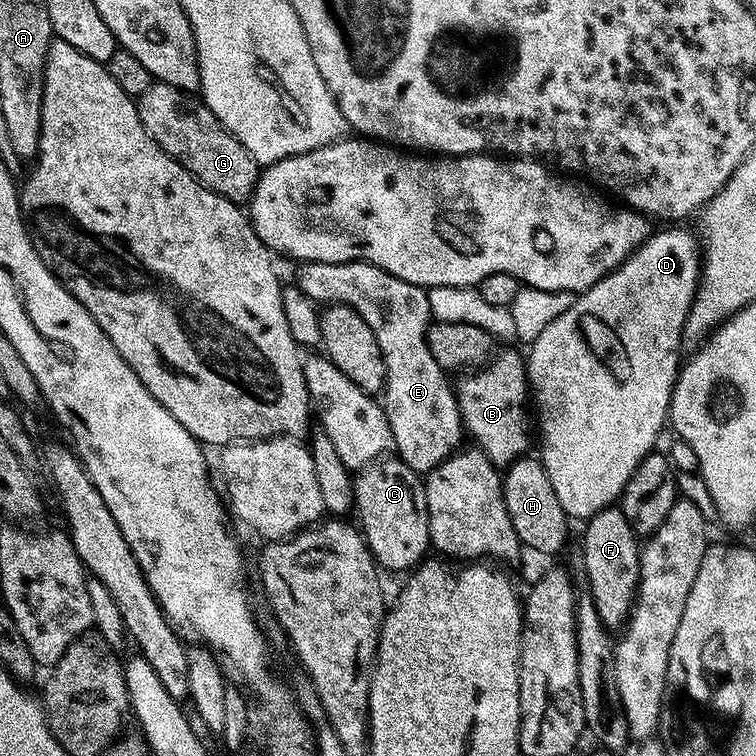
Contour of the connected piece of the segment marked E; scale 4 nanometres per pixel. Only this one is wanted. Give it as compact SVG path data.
M303 261L297 268L295 285L310 299L318 304L340 303L351 306L362 314L366 326L374 330L378 338L380 352L384 356L386 378L382 393L382 407L386 422L390 422L394 452L410 470L427 474L437 468L461 447L460 439L465 439L464 421L460 419L460 404L456 401L456 392L448 385L445 369L434 362L428 345L428 325L433 323L428 293L414 283L408 283L388 271L364 261L350 263L314 263Z

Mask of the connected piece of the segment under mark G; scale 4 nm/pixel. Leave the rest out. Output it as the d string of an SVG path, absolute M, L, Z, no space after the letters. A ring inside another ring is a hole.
M153 82L136 100L136 109L142 118L142 126L146 126L146 130L154 138L154 142L158 142L161 150L173 156L195 180L205 184L210 191L216 192L236 204L243 205L245 202L251 201L252 191L256 189L261 169L246 150L246 146L242 146L242 142L238 142L236 135L227 132L216 121L214 114L203 102L196 98L186 98L186 93L174 86Z

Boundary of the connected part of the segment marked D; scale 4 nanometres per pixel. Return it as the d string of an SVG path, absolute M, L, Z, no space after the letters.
M668 226L665 232L653 231L619 268L603 276L594 287L579 293L573 299L572 308L566 310L566 314L554 318L554 322L550 322L550 326L546 326L546 330L542 330L542 334L538 334L538 338L527 349L528 387L531 399L534 401L534 412L538 417L538 448L540 444L538 459L550 478L550 486L554 486L554 494L558 494L558 502L562 502L562 510L570 518L576 519L577 516L580 522L584 522L599 514L603 508L613 507L624 495L624 488L630 482L634 470L644 461L648 453L657 447L656 439L659 438L660 431L666 428L666 421L670 416L672 391L676 388L676 377L682 367L680 340L685 339L686 318L690 314L696 290L700 286L701 271L701 245L697 237L695 240L684 226Z

